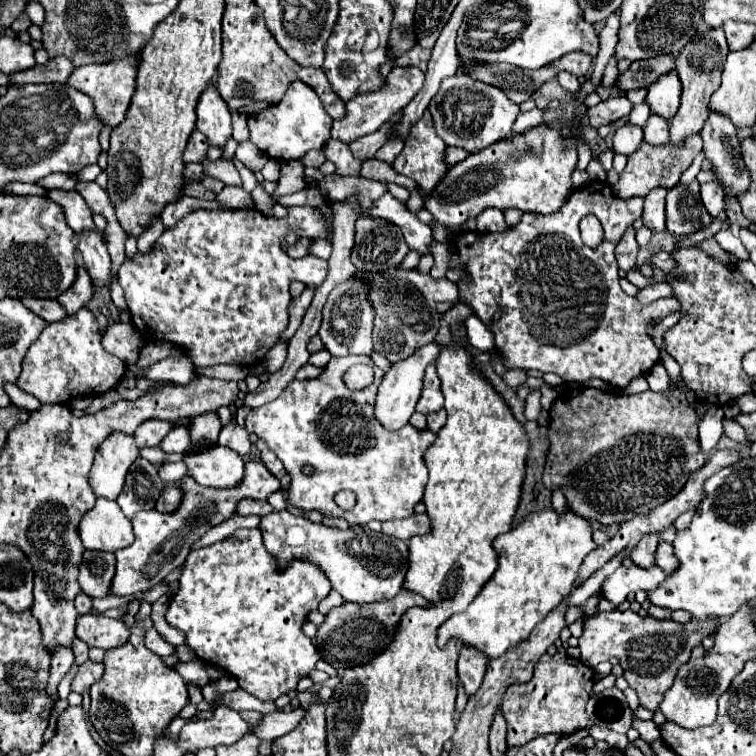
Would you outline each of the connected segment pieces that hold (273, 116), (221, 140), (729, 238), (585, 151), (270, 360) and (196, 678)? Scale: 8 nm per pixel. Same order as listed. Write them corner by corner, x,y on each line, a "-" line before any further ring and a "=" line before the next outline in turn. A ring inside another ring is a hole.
293,82
281,102
249,118
249,130
251,130
249,140
267,158
273,158
279,162
299,160
309,150
321,150
325,146
325,142
331,138
331,126
333,126
333,118
327,114
315,90
311,90
311,86
307,86
305,82
=
213,82
197,102
197,130
207,136
211,146
225,146
231,138
231,112
=
723,226
723,228
721,228
721,232
715,236
715,240
719,242
719,246
721,246
725,252
733,254
739,262
749,260
747,248
739,242
739,238
737,238
737,236
733,236
733,232
729,230
729,226
=
581,136
581,142
579,142
579,162
577,162
577,168
579,170
585,170
587,164
591,162
593,158
593,152
591,152
591,146
589,142
585,140
585,136
=
279,340
269,352
267,352
267,358
265,358
265,368
269,374
277,372
279,366
283,366
287,358
287,342
285,340
=
195,660
195,662
189,662
189,664
179,662
179,664
175,666
175,670
183,676
183,680
185,680
187,684
193,684
193,686
197,686
197,688
203,688
205,684
209,684
209,676
207,676
201,660

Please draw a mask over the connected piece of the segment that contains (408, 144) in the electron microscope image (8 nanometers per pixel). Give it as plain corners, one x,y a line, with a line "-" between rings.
425,110
423,118
411,128
409,138
405,140
403,152
395,158
395,172
409,176
417,182
423,196
445,178
449,164
445,162
447,144
435,134
433,118

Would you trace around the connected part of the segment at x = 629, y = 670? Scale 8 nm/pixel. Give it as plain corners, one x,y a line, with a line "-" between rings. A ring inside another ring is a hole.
611,610
595,616
583,618
583,634
579,638
581,660
589,668
595,668
599,662
607,662
611,656
619,658
621,668
625,670
625,680
637,692
643,708
655,712
663,698
663,692
675,680
675,672
679,666
691,658
691,652
697,644
703,642
705,636
715,636
719,622
711,618
711,622
695,622
689,620
679,624
675,620
657,620
651,616
639,616
633,610

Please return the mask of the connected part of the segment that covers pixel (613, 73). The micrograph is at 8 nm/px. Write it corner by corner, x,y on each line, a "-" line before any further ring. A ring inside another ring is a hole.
611,58
609,64
607,64
607,68
605,68
605,74
603,74
601,86
605,86
605,88
613,86
613,84
615,84
615,78
617,78
617,64
615,64
615,60

